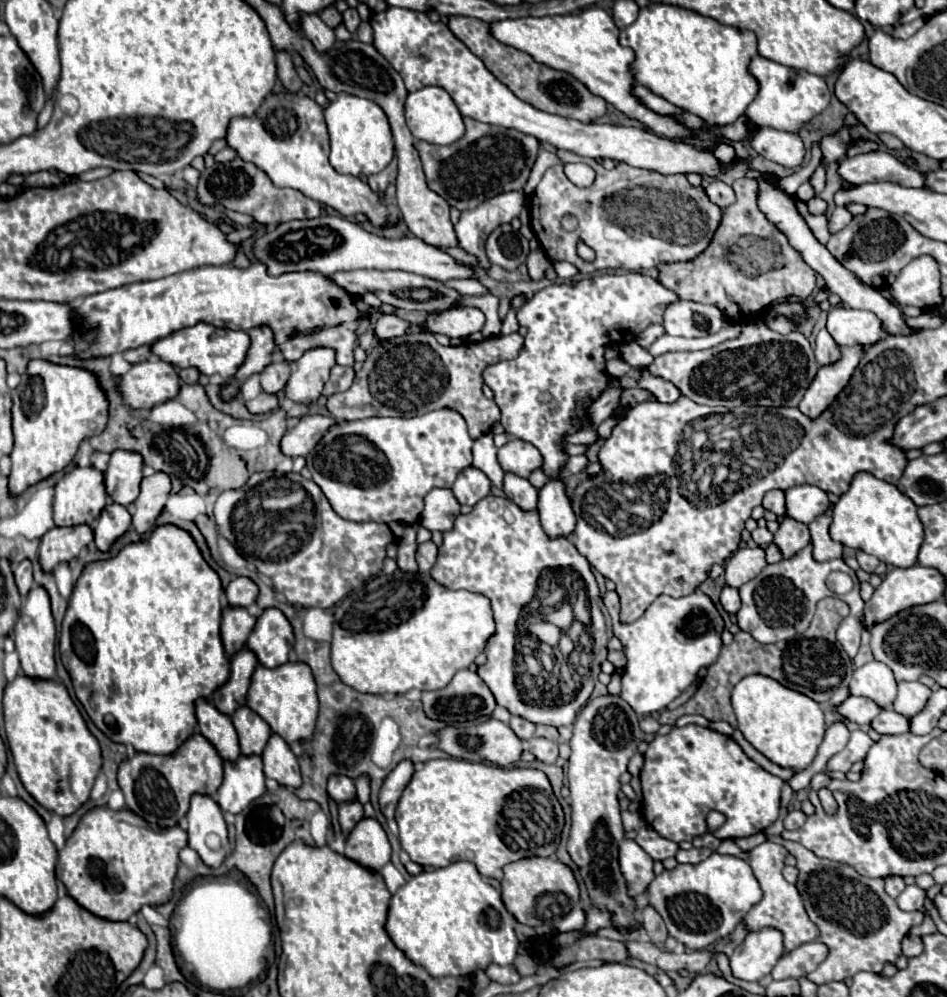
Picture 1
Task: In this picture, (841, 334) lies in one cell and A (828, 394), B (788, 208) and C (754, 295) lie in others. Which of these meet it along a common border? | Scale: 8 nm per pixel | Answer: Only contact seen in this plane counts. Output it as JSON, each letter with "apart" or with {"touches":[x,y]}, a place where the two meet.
{"A":{"touches":[851,345]},"B":{"touches":[867,310]},"C":"apart"}

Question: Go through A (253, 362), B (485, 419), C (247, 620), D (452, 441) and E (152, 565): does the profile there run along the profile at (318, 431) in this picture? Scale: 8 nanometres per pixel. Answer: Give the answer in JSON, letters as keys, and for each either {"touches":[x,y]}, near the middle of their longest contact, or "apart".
{"A":"apart","B":{"touches":[331,415]},"C":"apart","D":{"touches":[322,437]},"E":"apart"}

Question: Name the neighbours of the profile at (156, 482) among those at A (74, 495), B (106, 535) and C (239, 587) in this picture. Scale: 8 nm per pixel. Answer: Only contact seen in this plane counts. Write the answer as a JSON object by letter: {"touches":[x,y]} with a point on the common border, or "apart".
{"A":"apart","B":{"touches":[131,517]},"C":"apart"}

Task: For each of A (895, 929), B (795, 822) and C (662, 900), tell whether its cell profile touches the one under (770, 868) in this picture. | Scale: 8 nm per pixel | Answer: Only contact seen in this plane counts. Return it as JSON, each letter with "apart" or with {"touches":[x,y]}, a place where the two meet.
{"A":{"touches":[806,911]},"B":"apart","C":{"touches":[760,888]}}

